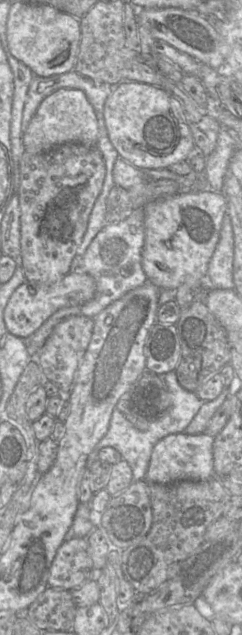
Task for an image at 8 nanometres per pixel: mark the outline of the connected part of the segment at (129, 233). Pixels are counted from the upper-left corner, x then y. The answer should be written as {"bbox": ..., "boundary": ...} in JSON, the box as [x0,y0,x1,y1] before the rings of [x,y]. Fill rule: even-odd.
{"bbox":[23,209,148,359],"boundary":[[[136,209],[126,219],[106,224],[95,236],[82,257],[77,257],[74,270],[90,275],[96,284],[94,297],[79,306],[66,307],[51,315],[31,336],[23,339],[32,359],[43,346],[55,326],[62,320],[75,315],[94,318],[112,302],[120,299],[132,289],[148,281],[142,269],[142,250],[144,246],[145,228],[144,211]]]}

